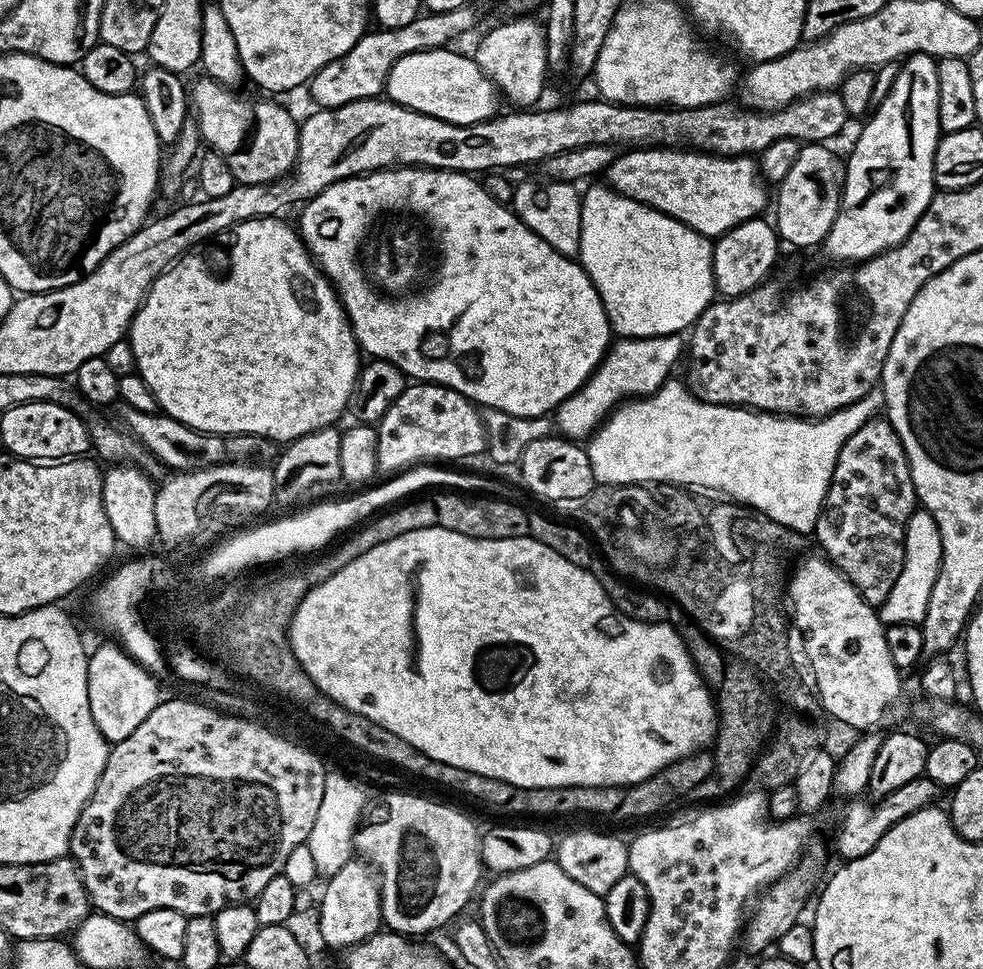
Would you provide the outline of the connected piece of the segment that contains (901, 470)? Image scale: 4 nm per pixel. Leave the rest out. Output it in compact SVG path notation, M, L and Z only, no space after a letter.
M887 419L867 420L858 426L858 430L854 430L854 434L850 434L850 438L846 438L842 450L838 450L832 484L828 488L814 533L814 539L820 543L819 551L828 563L834 565L854 585L867 604L884 604L890 590L894 590L894 582L898 582L898 574L902 574L904 569L904 531L908 519L917 508L918 501L906 450L898 434Z

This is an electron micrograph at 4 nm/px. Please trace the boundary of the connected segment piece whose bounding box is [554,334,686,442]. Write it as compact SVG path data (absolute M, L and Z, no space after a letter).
M683 335L651 336L650 338L620 338L604 353L604 359L580 390L562 401L555 410L554 424L561 437L573 442L591 437L596 429L612 415L621 402L629 398L651 396L669 379L676 358L685 351Z

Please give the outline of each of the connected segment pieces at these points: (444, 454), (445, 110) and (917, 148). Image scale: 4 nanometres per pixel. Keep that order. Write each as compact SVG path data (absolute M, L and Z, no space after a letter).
M412 382L375 425L378 434L378 469L399 474L429 462L452 462L476 456L488 447L481 409L453 388L441 384Z
M448 46L427 48L425 52L398 58L388 75L387 99L410 110L430 114L430 118L442 118L455 124L473 124L492 119L498 112L496 85L471 55L463 56L460 52L451 52L452 50Z
M917 52L900 64L894 86L884 100L875 105L872 121L860 132L844 168L844 186L840 193L840 212L822 245L836 262L868 260L901 244L914 230L918 218L930 206L934 195L934 154L942 135L938 122L938 70L933 57Z

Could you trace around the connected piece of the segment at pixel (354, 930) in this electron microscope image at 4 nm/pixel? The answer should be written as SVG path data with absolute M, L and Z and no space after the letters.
M353 858L338 870L338 874L327 877L324 888L324 897L320 900L320 936L332 948L347 950L358 942L370 938L374 933L381 931L382 917L380 915L380 881L377 873L363 859Z

